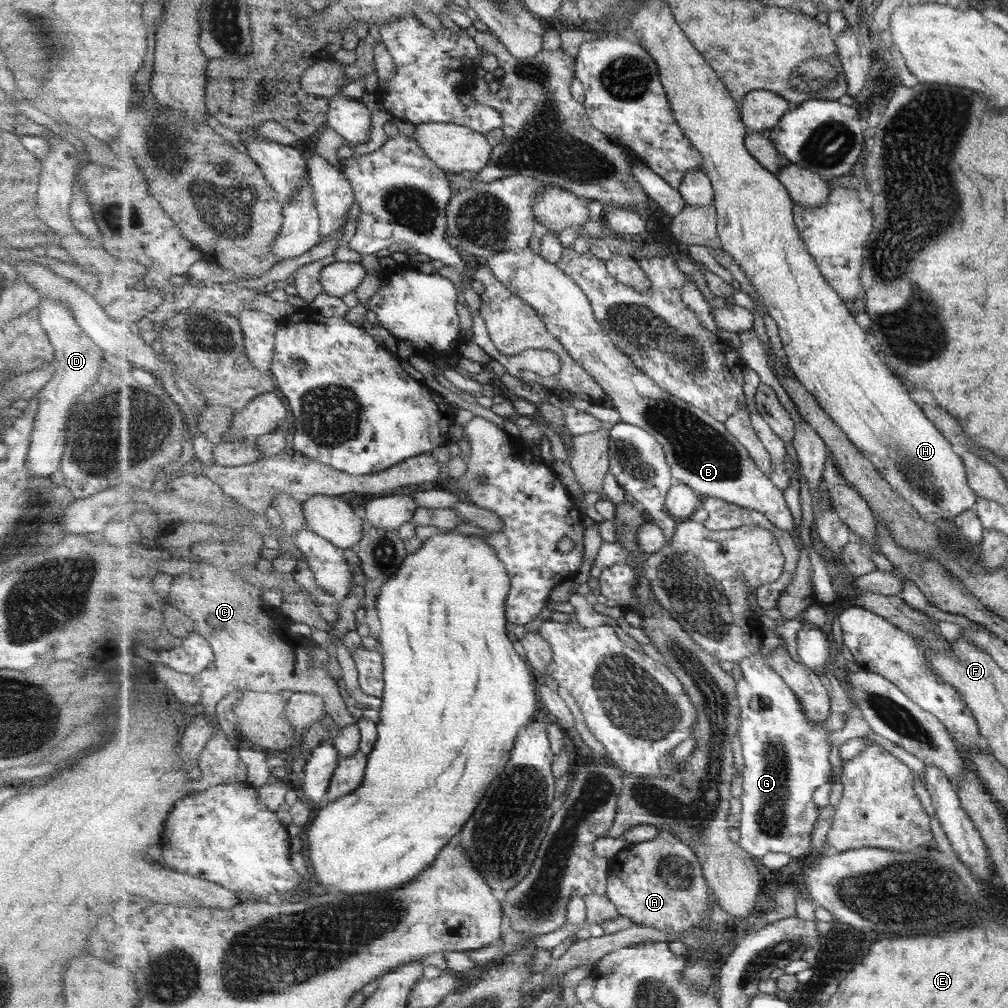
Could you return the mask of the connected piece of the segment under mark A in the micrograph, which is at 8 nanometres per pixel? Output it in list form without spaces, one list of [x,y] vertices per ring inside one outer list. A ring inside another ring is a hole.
[[[659,830],[659,834],[647,842],[628,844],[625,849],[617,850],[609,860],[606,895],[617,905],[620,914],[631,919],[633,924],[669,933],[688,931],[691,926],[713,918],[713,911],[709,910],[709,890],[712,888],[708,885],[696,851],[672,831]]]

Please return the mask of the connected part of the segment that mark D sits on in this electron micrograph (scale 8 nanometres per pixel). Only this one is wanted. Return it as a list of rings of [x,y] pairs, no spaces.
[[[41,296],[37,303],[37,318],[39,326],[43,328],[48,342],[53,346],[55,354],[55,374],[49,378],[49,382],[35,394],[37,406],[33,418],[33,430],[29,434],[29,448],[25,456],[25,467],[31,477],[50,477],[52,472],[59,468],[61,452],[65,448],[65,430],[71,406],[75,404],[77,396],[89,384],[97,380],[97,372],[101,366],[101,350],[95,348],[93,342],[81,334],[79,326],[73,320],[73,314],[67,310],[65,304],[59,300],[53,301],[49,297]]]

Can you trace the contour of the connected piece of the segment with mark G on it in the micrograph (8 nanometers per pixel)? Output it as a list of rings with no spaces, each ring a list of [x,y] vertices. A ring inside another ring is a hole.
[[[766,630],[763,636],[764,644],[761,654],[749,656],[739,662],[743,678],[737,684],[737,695],[740,700],[740,718],[742,722],[738,728],[738,735],[742,746],[744,768],[742,770],[743,792],[739,797],[742,811],[736,820],[740,839],[738,843],[752,856],[763,858],[769,852],[782,852],[792,857],[803,856],[813,844],[813,830],[817,824],[817,806],[813,794],[820,786],[833,782],[833,766],[831,766],[831,744],[829,744],[829,728],[825,728],[823,721],[809,719],[805,708],[795,692],[785,683],[773,667],[769,666],[768,656],[773,657],[775,649],[784,648],[784,638],[779,632]]]

